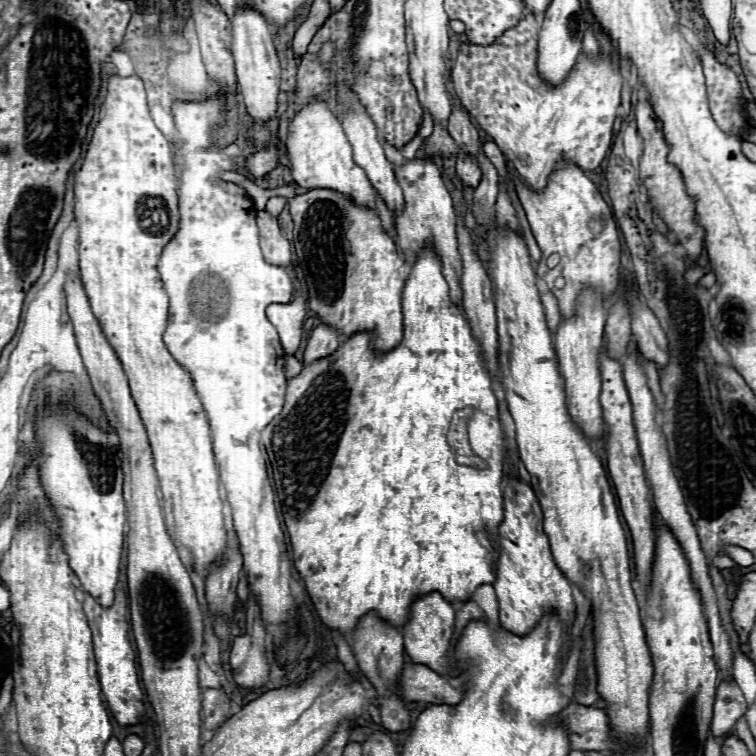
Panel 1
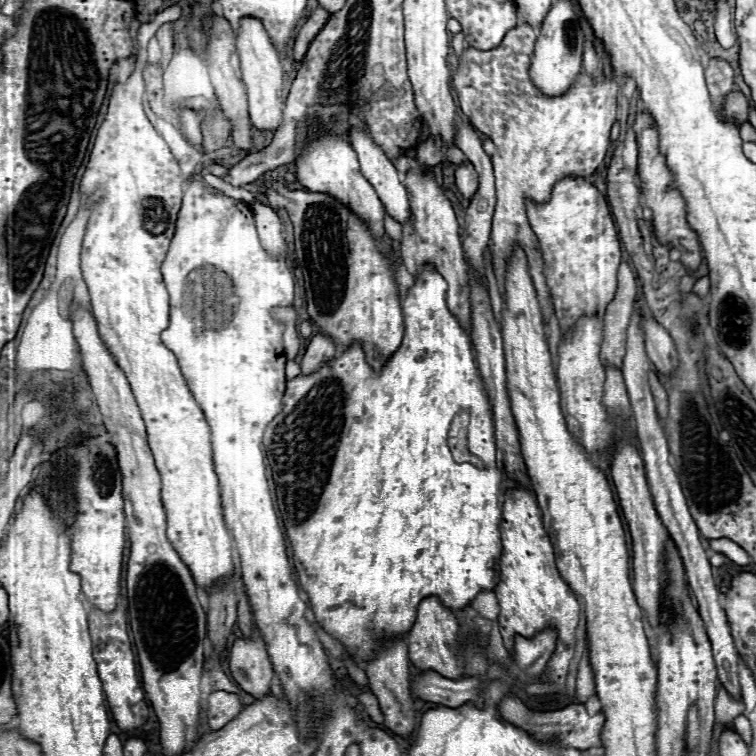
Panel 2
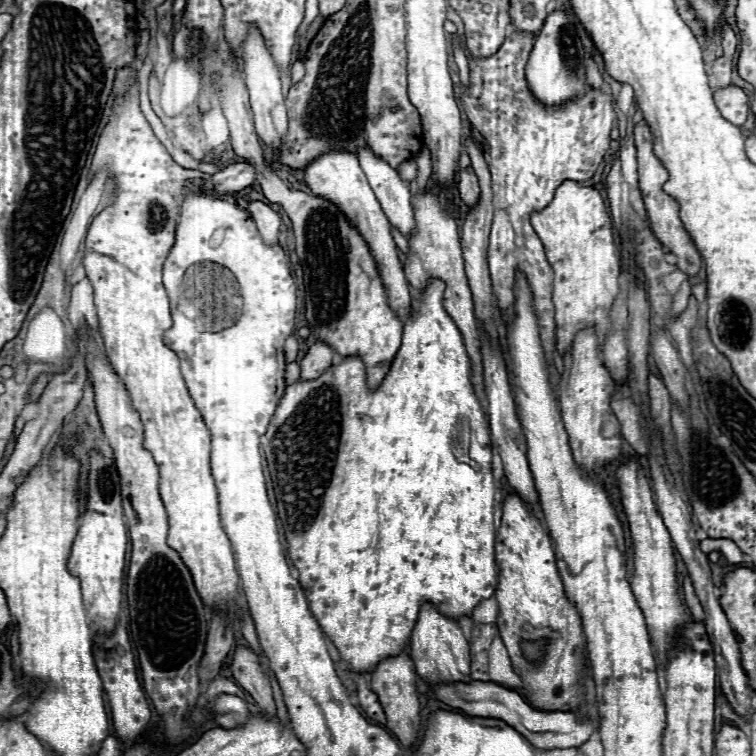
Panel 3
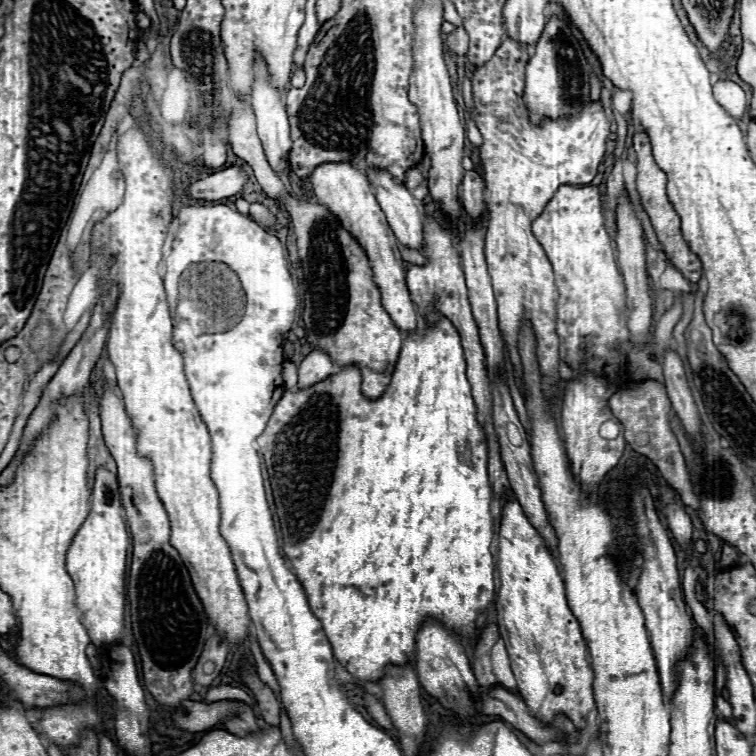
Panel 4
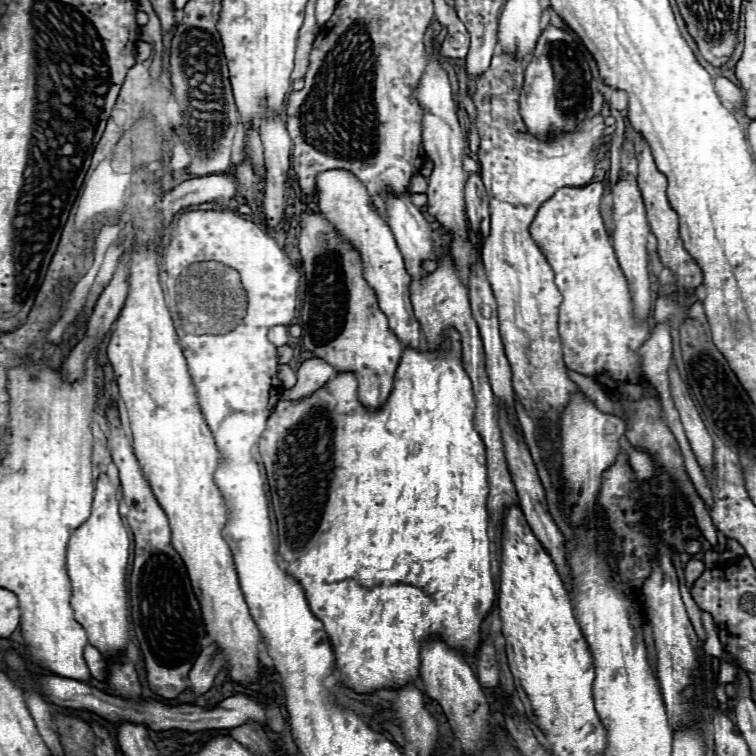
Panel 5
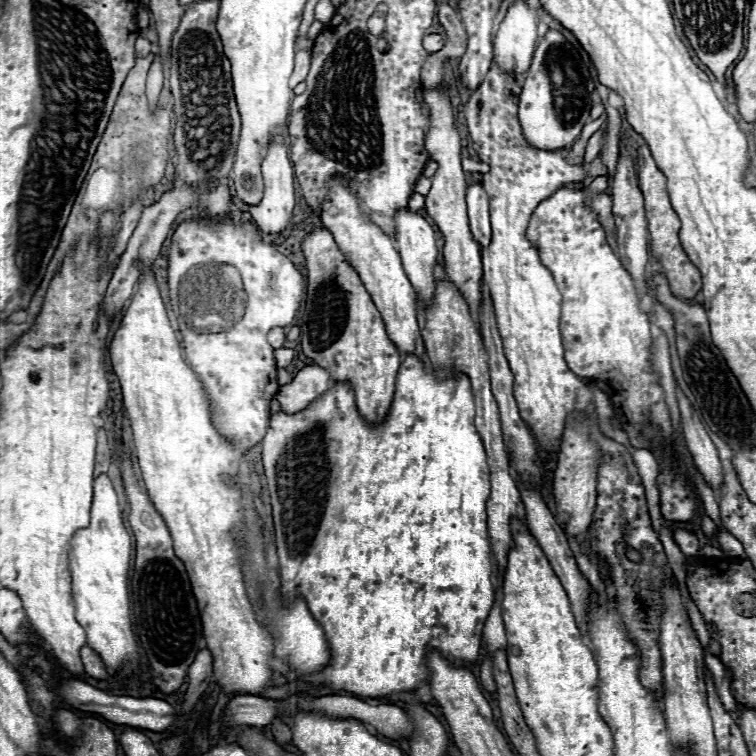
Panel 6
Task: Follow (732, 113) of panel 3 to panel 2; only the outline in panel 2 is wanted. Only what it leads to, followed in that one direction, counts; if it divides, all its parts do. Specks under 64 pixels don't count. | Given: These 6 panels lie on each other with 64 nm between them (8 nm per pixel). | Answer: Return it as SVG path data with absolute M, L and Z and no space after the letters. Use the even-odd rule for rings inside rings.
M736 90L736 92L730 92L726 96L726 100L724 100L724 114L732 122L736 122L740 126L740 124L744 124L748 120L748 106L750 106L748 98L742 92Z

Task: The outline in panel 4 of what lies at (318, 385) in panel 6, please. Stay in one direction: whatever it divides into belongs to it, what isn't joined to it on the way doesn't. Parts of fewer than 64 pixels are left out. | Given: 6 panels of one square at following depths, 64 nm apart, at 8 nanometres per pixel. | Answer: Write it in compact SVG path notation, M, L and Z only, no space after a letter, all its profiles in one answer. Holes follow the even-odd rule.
M312 350L298 366L298 388L308 388L334 372L336 368L332 358L322 350Z

